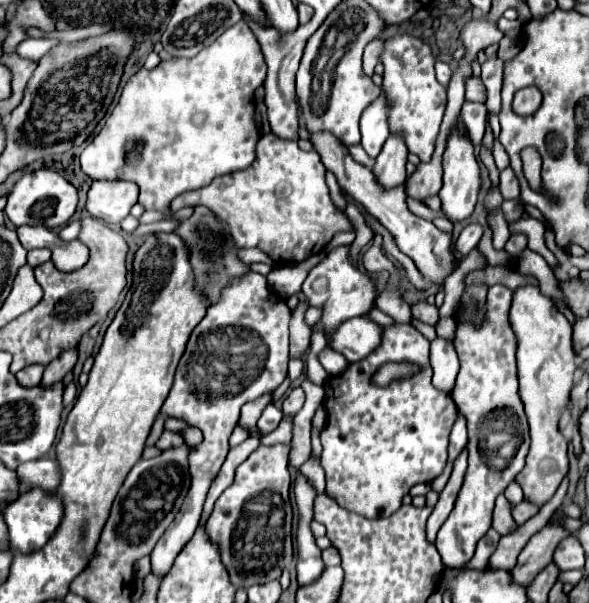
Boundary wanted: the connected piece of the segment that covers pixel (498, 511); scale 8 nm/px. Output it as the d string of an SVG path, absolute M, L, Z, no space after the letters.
M498 495L498 499L496 499L496 507L494 507L494 519L492 519L492 527L500 533L500 535L508 535L514 527L516 527L516 523L514 523L514 519L512 519L512 515L510 515L510 503L506 501L506 497L504 495Z

